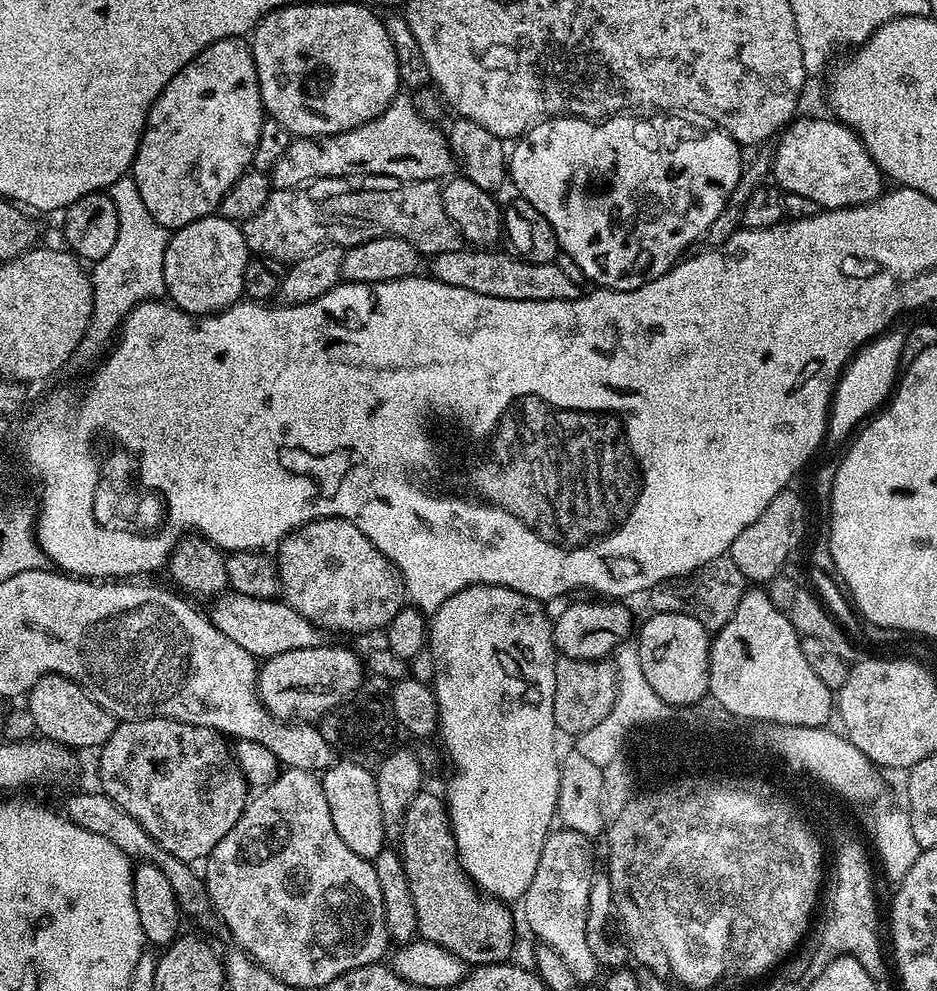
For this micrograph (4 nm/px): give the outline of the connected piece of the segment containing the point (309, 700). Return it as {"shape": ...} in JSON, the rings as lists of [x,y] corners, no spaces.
{"shape":[[[325,642],[322,646],[310,646],[306,650],[286,650],[286,654],[267,657],[258,668],[256,691],[259,692],[260,701],[269,714],[277,720],[316,722],[331,708],[336,708],[353,694],[359,693],[356,691],[359,690],[364,678],[366,679],[366,669],[360,656],[356,657],[348,648],[335,648],[332,642]]]}

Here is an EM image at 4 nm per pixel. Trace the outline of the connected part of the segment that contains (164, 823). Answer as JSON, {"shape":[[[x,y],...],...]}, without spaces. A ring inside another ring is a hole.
{"shape":[[[161,716],[145,720],[126,720],[117,723],[110,738],[99,749],[100,784],[99,791],[104,792],[150,838],[154,838],[174,858],[189,862],[203,861],[230,834],[244,812],[244,806],[250,796],[248,781],[244,779],[239,766],[236,765],[230,744],[221,733],[213,728],[190,726],[177,720],[167,720]]]}

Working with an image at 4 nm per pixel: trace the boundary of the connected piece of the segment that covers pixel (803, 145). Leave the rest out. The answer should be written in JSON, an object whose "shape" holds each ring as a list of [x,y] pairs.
{"shape":[[[802,116],[793,119],[792,123],[779,133],[775,141],[777,144],[772,152],[770,176],[776,187],[784,192],[802,194],[802,198],[810,198],[810,202],[814,202],[822,210],[853,208],[877,200],[885,191],[886,177],[874,162],[874,158],[870,158],[866,146],[860,140],[860,135],[835,118],[823,120],[820,116]]]}

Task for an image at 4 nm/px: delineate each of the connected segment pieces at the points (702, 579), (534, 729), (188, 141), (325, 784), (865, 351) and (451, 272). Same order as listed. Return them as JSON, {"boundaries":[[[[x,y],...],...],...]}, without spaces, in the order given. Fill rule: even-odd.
{"boundaries":[[[[725,554],[706,562],[706,566],[696,568],[687,576],[675,576],[669,580],[659,580],[648,589],[646,599],[652,603],[652,612],[673,612],[674,614],[690,614],[702,622],[709,633],[720,631],[734,614],[738,602],[746,591],[746,581],[742,570],[734,566],[731,555]]],[[[475,584],[464,590],[458,590],[438,610],[431,613],[428,624],[427,651],[432,651],[432,668],[436,673],[430,679],[432,693],[436,696],[438,710],[438,737],[444,743],[444,752],[453,764],[452,777],[448,780],[448,823],[452,830],[452,837],[456,840],[456,859],[460,861],[469,880],[481,892],[495,896],[505,902],[519,901],[530,886],[534,878],[534,870],[538,870],[538,858],[542,856],[542,846],[554,821],[557,819],[556,803],[559,794],[560,762],[561,757],[556,752],[556,736],[558,729],[554,722],[554,670],[558,653],[552,642],[552,620],[544,613],[545,605],[541,601],[530,598],[518,590],[494,584]]],[[[242,36],[222,38],[202,50],[174,78],[164,85],[160,97],[152,103],[132,160],[130,175],[146,202],[146,210],[154,214],[154,222],[175,230],[198,218],[213,215],[222,198],[243,172],[252,168],[254,146],[258,146],[258,130],[266,119],[260,97],[258,74],[249,41]]],[[[337,759],[329,768],[323,769],[320,785],[326,794],[326,806],[330,806],[330,818],[334,818],[334,830],[338,830],[342,842],[346,842],[346,846],[350,846],[354,854],[373,861],[386,847],[373,769],[363,768],[352,760]]],[[[891,329],[863,345],[849,361],[833,393],[832,406],[828,417],[827,441],[831,444],[845,443],[857,429],[893,391],[901,369],[904,332]]],[[[459,248],[456,252],[447,252],[431,257],[431,279],[442,282],[446,286],[454,286],[462,290],[474,290],[474,294],[486,294],[490,298],[506,298],[507,300],[529,300],[530,302],[546,302],[547,300],[577,300],[582,295],[581,285],[563,272],[554,262],[550,264],[535,264],[529,260],[519,260],[518,257],[500,250],[469,250]]]]}

